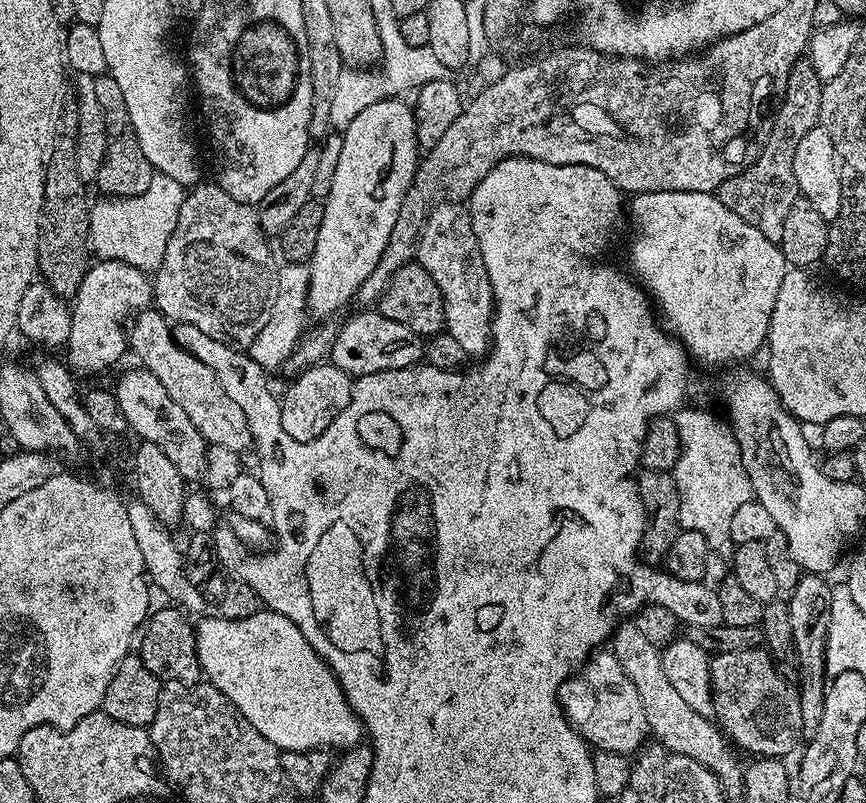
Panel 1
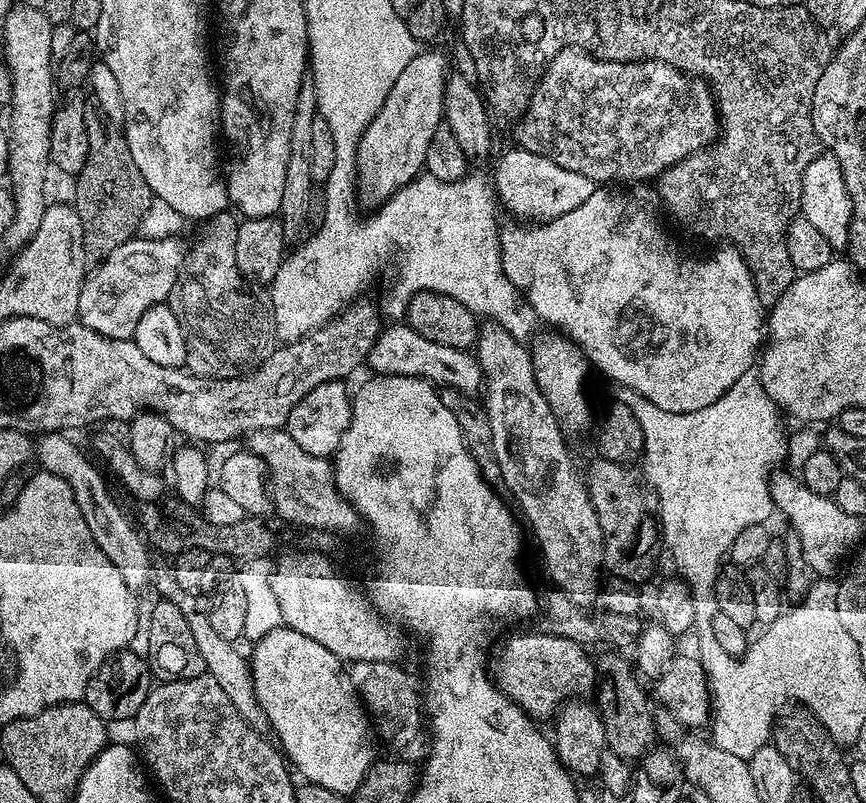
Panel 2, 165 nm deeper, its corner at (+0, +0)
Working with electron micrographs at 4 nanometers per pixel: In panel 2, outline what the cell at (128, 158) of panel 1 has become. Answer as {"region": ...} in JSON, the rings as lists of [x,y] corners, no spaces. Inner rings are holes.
{"region":[[[89,99],[84,109],[90,154],[86,154],[86,166],[82,166],[74,178],[74,207],[78,218],[82,218],[85,253],[99,262],[139,233],[143,216],[150,210],[153,194],[150,186],[146,186],[146,178],[142,178],[142,170],[138,170],[134,163],[123,131],[104,116],[102,106],[98,106],[96,100]]]}

